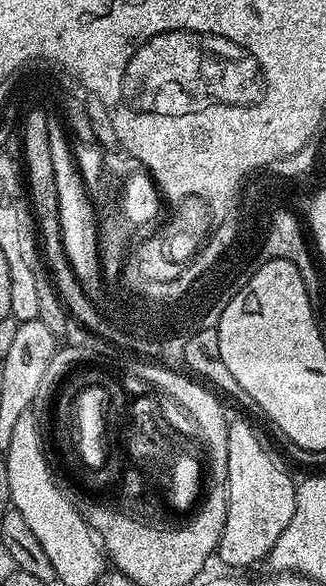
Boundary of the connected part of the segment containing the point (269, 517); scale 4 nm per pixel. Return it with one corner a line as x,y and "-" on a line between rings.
240,419
230,423
227,434
229,501
227,522
216,551
219,560
221,556
222,562
233,568
245,568
268,557
279,534
287,530
291,514
295,514
297,493
295,480
273,461
274,453
263,443
256,427
248,419

